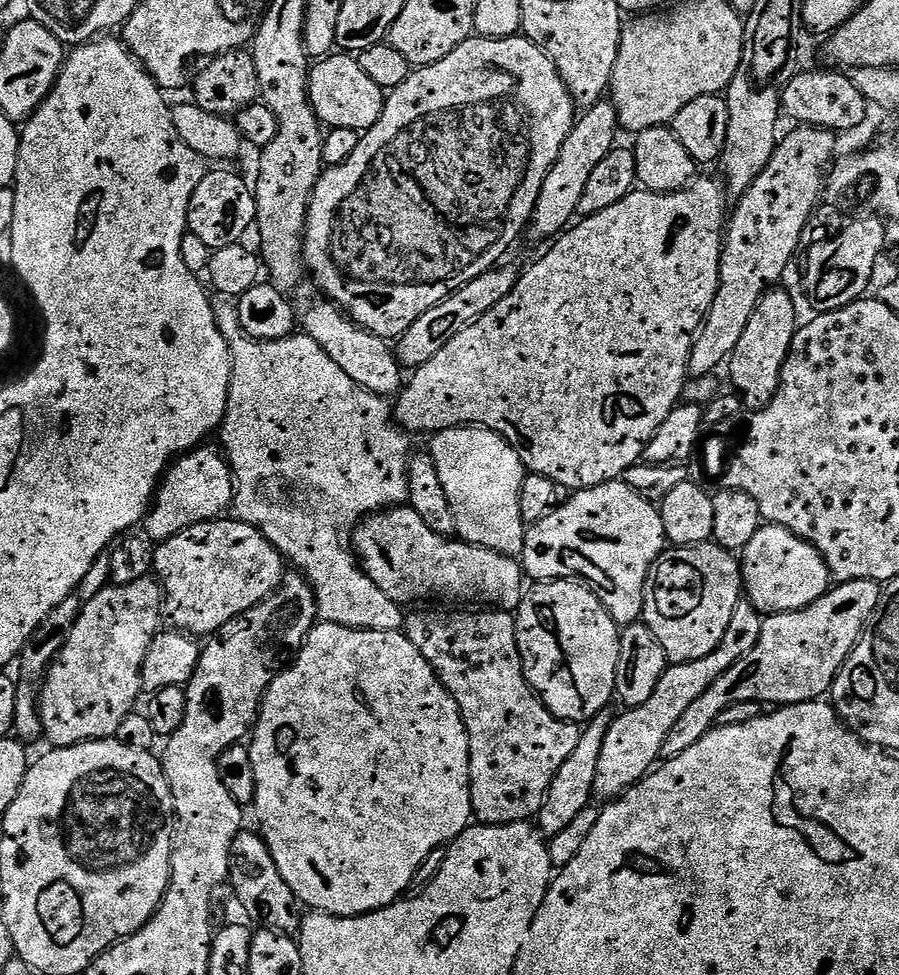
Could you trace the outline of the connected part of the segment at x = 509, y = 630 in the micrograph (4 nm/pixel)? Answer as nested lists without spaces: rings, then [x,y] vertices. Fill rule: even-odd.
[[[497,610],[470,611],[474,612],[464,612],[461,616],[435,616],[432,612],[416,612],[412,616],[411,613],[406,620],[406,635],[428,659],[464,715],[470,742],[473,817],[481,824],[528,822],[539,813],[566,758],[574,754],[582,728],[559,720],[529,686],[516,637],[515,615]]]

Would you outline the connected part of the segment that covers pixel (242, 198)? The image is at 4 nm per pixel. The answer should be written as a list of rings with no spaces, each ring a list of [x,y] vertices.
[[[205,171],[194,198],[188,207],[188,231],[198,234],[206,246],[214,250],[231,244],[241,243],[244,235],[253,231],[256,222],[256,193],[253,185],[248,184],[236,172]]]

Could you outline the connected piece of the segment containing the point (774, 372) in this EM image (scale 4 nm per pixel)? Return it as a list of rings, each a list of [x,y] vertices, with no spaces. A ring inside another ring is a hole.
[[[777,286],[760,299],[754,314],[750,316],[750,323],[746,325],[742,339],[738,341],[738,346],[734,346],[726,364],[726,372],[732,375],[732,384],[736,387],[733,388],[735,395],[740,397],[749,413],[761,412],[770,406],[770,402],[774,402],[780,389],[788,351],[796,337],[796,304],[792,301],[791,294],[782,289],[783,287]]]

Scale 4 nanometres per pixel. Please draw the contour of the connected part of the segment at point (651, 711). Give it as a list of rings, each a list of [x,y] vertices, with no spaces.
[[[742,602],[736,607],[722,642],[709,656],[685,664],[672,664],[664,671],[650,702],[621,711],[621,716],[611,721],[598,760],[595,795],[599,799],[601,796],[604,802],[611,802],[623,796],[657,767],[666,738],[670,730],[674,730],[678,718],[682,718],[682,714],[690,710],[691,704],[698,702],[698,698],[702,698],[702,694],[706,694],[710,686],[714,686],[714,682],[726,674],[726,670],[730,670],[746,653],[754,650],[754,646],[758,646],[763,625],[764,620],[755,606]]]

